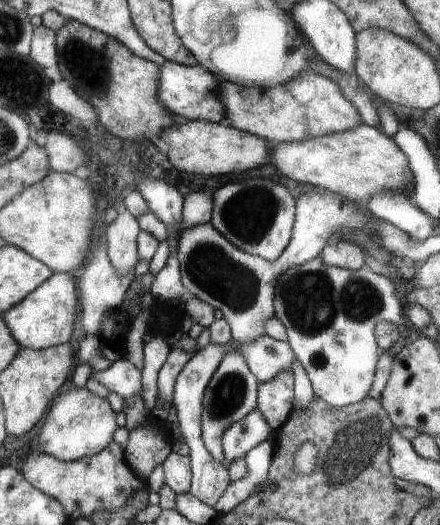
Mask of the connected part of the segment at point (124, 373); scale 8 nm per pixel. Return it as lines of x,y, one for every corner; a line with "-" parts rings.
127,358
117,359
106,370
92,370
89,378
108,387
110,393
118,393
124,398
130,398
134,394
141,396
142,393
142,372

